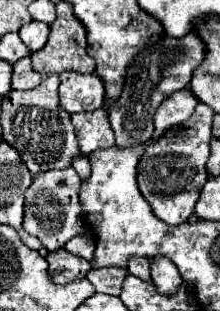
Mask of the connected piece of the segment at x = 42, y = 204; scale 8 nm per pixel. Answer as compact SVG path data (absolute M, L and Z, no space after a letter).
M73 167L67 169L51 169L39 173L33 179L33 185L25 193L25 219L23 229L43 243L49 251L61 249L69 239L81 235L83 229L83 215L79 207L79 187L81 179Z

